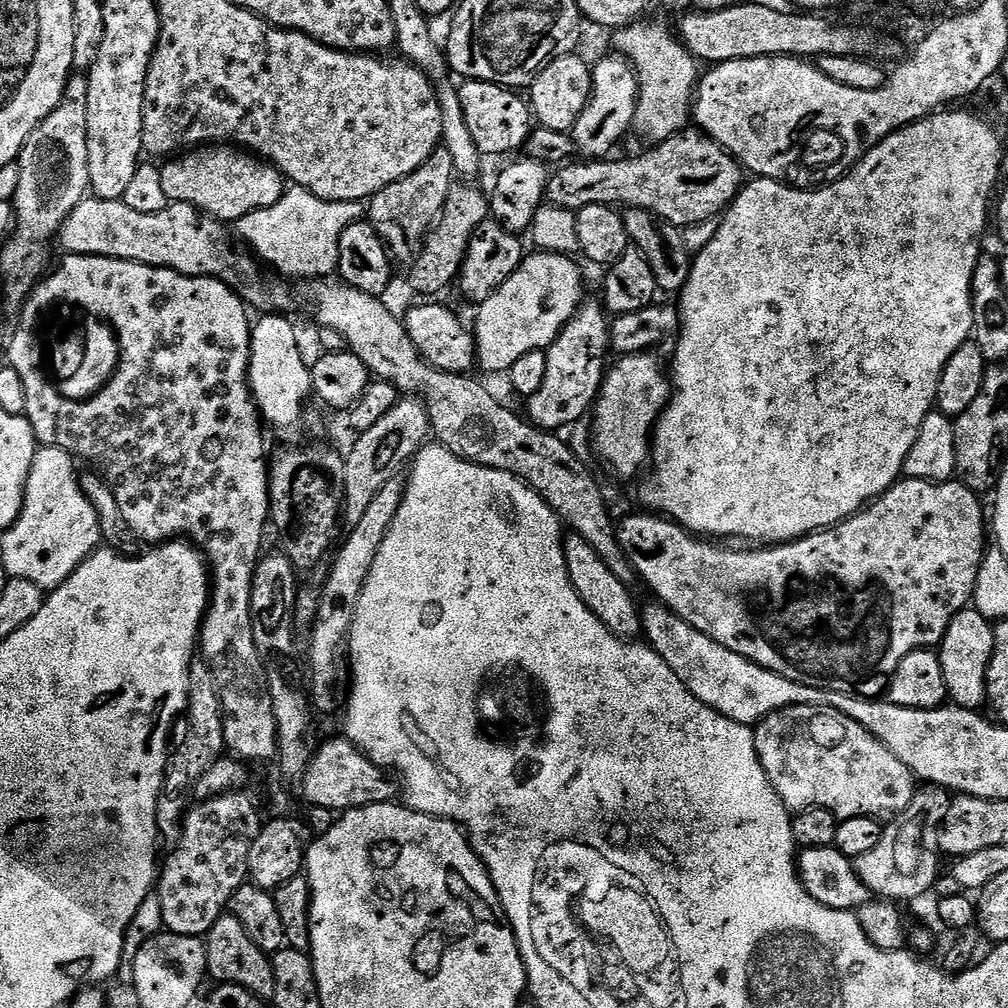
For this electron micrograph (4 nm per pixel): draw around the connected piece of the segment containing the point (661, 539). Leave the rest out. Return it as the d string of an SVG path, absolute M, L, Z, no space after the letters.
M901 479L892 485L888 491L876 497L871 504L860 509L856 515L851 516L849 520L843 520L834 528L823 528L820 532L812 532L809 536L804 536L800 540L793 540L790 544L773 544L771 546L752 546L749 552L743 552L740 548L723 548L723 543L709 542L704 538L697 538L693 533L688 532L682 525L675 523L659 514L643 514L644 516L628 516L624 521L619 521L618 535L620 538L620 546L628 556L628 561L635 568L637 577L641 581L648 583L648 588L652 592L656 592L655 599L661 604L665 604L675 616L682 618L686 623L692 624L694 630L702 630L702 634L706 634L710 638L714 638L714 642L718 642L722 646L726 646L726 650L734 650L734 654L742 654L742 658L750 658L758 666L762 666L766 670L774 670L774 674L782 674L782 678L790 678L799 684L809 684L815 688L827 688L833 692L843 692L845 689L851 690L853 693L860 694L865 690L864 684L868 684L871 680L876 680L879 676L884 678L891 677L892 673L898 670L898 666L902 662L902 658L906 658L906 654L915 652L917 648L935 649L943 640L946 630L950 626L950 622L954 617L962 611L963 608L969 607L970 601L976 595L976 583L978 582L978 574L980 567L984 561L986 551L986 543L984 544L984 524L986 528L986 516L984 520L984 508L980 505L981 497L977 493L971 492L966 485L959 482L945 482L943 484L932 484L929 480L910 480Z

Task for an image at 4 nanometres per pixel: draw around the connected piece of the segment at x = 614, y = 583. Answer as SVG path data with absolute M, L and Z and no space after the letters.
M569 531L564 536L564 557L566 558L566 570L570 574L570 582L578 594L578 598L582 598L582 602L586 602L588 609L614 635L625 638L639 637L642 632L641 609L638 604L636 608L636 600L632 597L633 589L618 582L614 570L610 570L610 566L606 566L606 562L602 562L598 550L594 550L594 546L590 546L590 542L586 542L586 538L582 538L574 531Z

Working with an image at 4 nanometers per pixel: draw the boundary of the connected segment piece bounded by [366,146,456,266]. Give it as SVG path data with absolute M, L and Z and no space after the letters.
M441 146L434 150L426 163L418 166L418 170L386 186L377 196L372 197L366 208L367 219L382 238L389 256L397 265L411 265L419 255L421 244L440 217L455 176L454 158L450 158L450 150Z

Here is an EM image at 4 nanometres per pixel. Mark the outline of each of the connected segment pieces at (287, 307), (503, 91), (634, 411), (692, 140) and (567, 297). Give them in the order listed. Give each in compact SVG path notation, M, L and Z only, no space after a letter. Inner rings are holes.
M86 198L60 227L58 244L65 248L65 253L74 256L113 256L115 260L129 260L151 268L169 268L171 272L183 276L211 276L213 280L221 280L223 284L227 284L249 309L257 308L260 314L288 314L292 308L291 290L286 285L279 284L284 283L279 279L267 280L260 273L261 265L257 257L249 254L243 247L236 248L237 241L232 241L224 228L227 227L215 216L207 215L189 204L172 202L158 214L138 214L138 210L130 210L130 206L126 206L123 200Z
M464 80L459 89L462 114L466 114L466 126L470 126L474 146L478 146L481 157L504 156L527 145L534 127L534 117L529 101L520 97L523 95L500 84L481 80Z
M654 355L619 357L617 364L607 369L604 385L596 397L590 444L595 455L600 455L601 462L620 480L632 480L649 467L656 422L673 395L669 373Z
M695 126L649 148L649 152L629 160L584 158L581 164L568 162L557 167L548 177L547 203L575 213L595 204L650 210L650 214L658 214L675 228L688 230L691 224L715 221L745 183L745 169L722 145Z
M539 250L533 253L533 256L532 253L525 255L516 273L491 298L479 305L480 313L476 316L476 324L474 323L476 359L479 367L484 367L488 372L507 373L514 366L514 362L522 358L522 354L548 349L561 330L574 318L581 304L585 303L584 276L572 256Z

